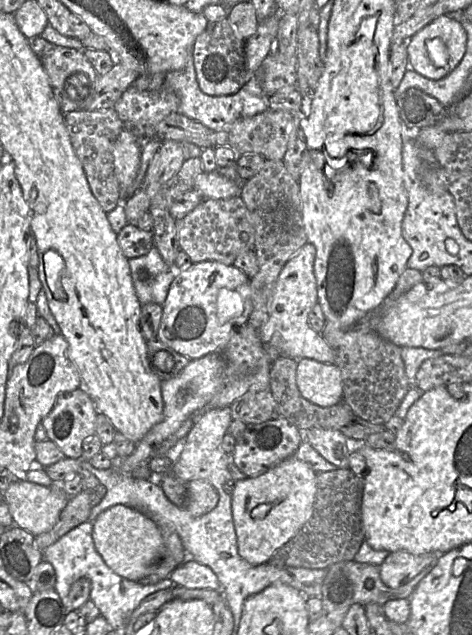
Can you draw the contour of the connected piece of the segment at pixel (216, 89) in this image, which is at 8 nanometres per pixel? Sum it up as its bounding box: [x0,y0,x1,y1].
[192,17,250,96]

